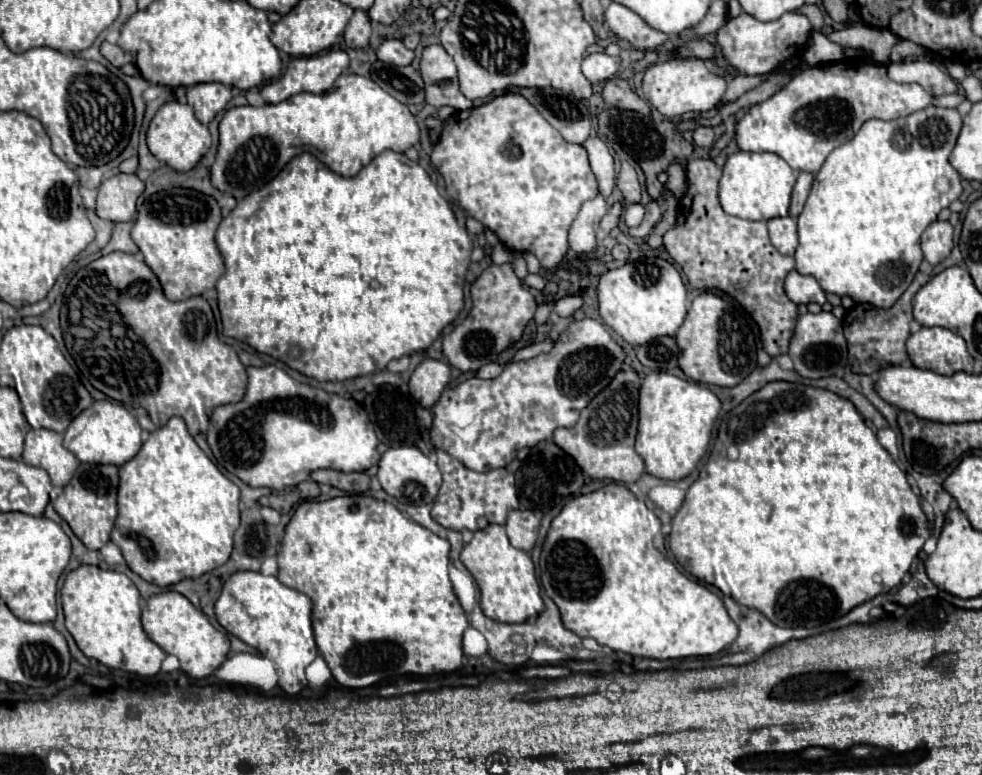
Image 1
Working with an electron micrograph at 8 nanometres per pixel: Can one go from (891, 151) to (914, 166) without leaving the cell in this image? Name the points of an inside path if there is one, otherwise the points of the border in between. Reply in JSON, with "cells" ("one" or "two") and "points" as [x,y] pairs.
{"cells":"one","points":[[900,165]]}

